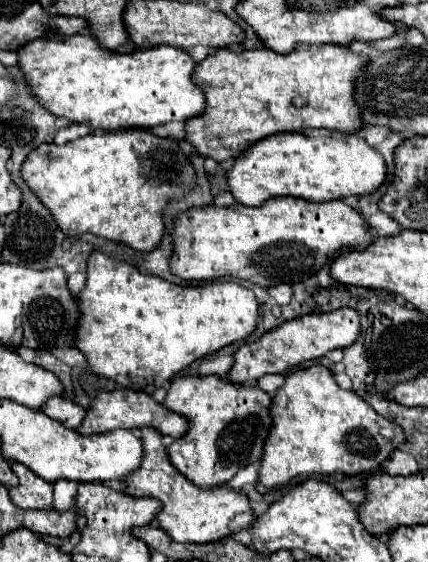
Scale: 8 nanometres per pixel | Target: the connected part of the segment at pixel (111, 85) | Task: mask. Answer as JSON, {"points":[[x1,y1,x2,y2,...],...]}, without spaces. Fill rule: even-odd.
{"points":[[88,34,74,36,52,36,32,40,26,46,16,50,18,68,32,90,36,102,46,108,50,114,58,118,68,118,76,124,86,124,92,130,128,130,128,128,144,128,158,126,172,120,188,120,202,112,206,104,202,90,192,84,192,58,172,46,158,46,150,50,134,50,128,54,114,54,98,46,98,42]]}

